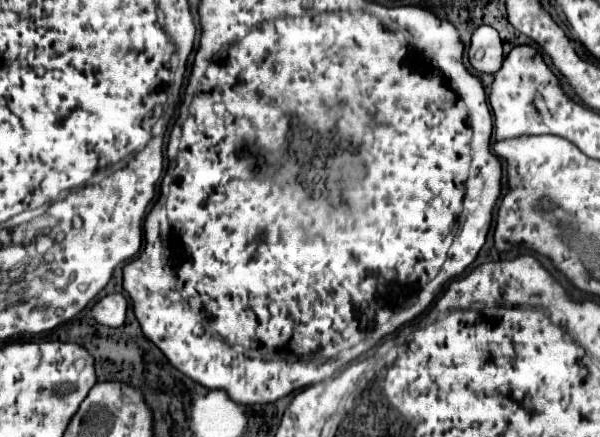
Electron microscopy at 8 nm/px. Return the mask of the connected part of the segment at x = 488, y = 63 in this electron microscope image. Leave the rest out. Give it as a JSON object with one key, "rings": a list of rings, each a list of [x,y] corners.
{"rings":[[[479,26],[471,38],[469,62],[477,72],[495,74],[503,62],[503,46],[495,28]]]}

